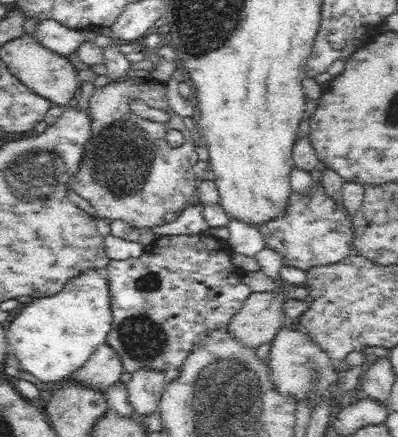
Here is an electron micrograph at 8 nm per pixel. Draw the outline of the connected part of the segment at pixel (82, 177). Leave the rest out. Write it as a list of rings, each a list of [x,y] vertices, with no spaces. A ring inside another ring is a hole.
[[[148,78],[141,84],[112,82],[95,88],[88,110],[91,138],[70,184],[70,188],[94,208],[94,218],[123,221],[136,229],[150,229],[174,222],[188,207],[188,200],[199,185],[194,175],[194,165],[199,158],[184,118],[172,111],[166,94],[165,84],[154,78]],[[132,99],[140,99],[150,108],[165,111],[170,120],[154,122],[135,116],[130,110]],[[172,128],[180,130],[186,139],[178,148],[172,148],[166,142],[166,133]]]

